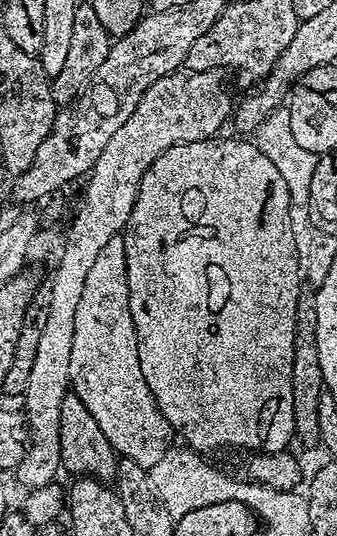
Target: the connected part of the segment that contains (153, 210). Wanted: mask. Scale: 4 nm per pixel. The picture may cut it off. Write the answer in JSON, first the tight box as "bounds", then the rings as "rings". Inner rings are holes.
{"bounds":[125,135,303,455],"rings":[[[226,135],[207,137],[203,141],[192,141],[171,147],[147,167],[147,175],[143,175],[143,183],[139,187],[139,195],[135,199],[135,207],[131,207],[131,219],[127,219],[125,224],[125,254],[127,255],[127,287],[129,288],[129,306],[131,307],[131,319],[135,323],[137,332],[137,346],[139,347],[139,367],[143,367],[143,379],[147,379],[147,384],[151,387],[151,392],[159,405],[160,411],[166,417],[173,428],[174,434],[186,441],[190,450],[196,451],[202,455],[210,455],[216,449],[253,449],[258,454],[262,453],[284,453],[290,448],[289,440],[293,441],[295,437],[295,406],[291,399],[291,363],[295,359],[295,307],[299,303],[299,295],[303,288],[303,278],[300,269],[297,268],[297,252],[295,251],[295,235],[291,231],[291,202],[289,199],[289,182],[279,175],[275,163],[259,151],[259,147],[252,140],[237,139],[241,141],[232,141]]]}

